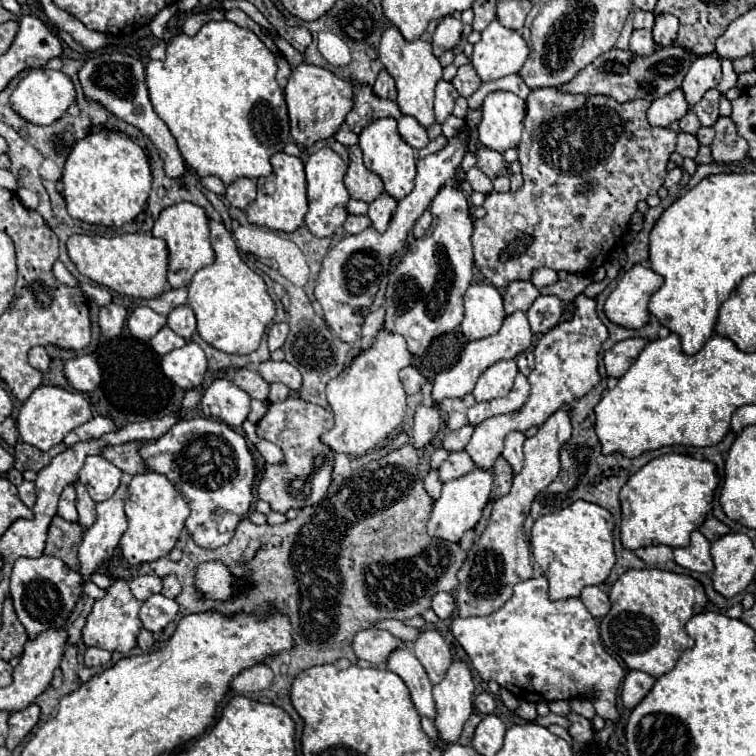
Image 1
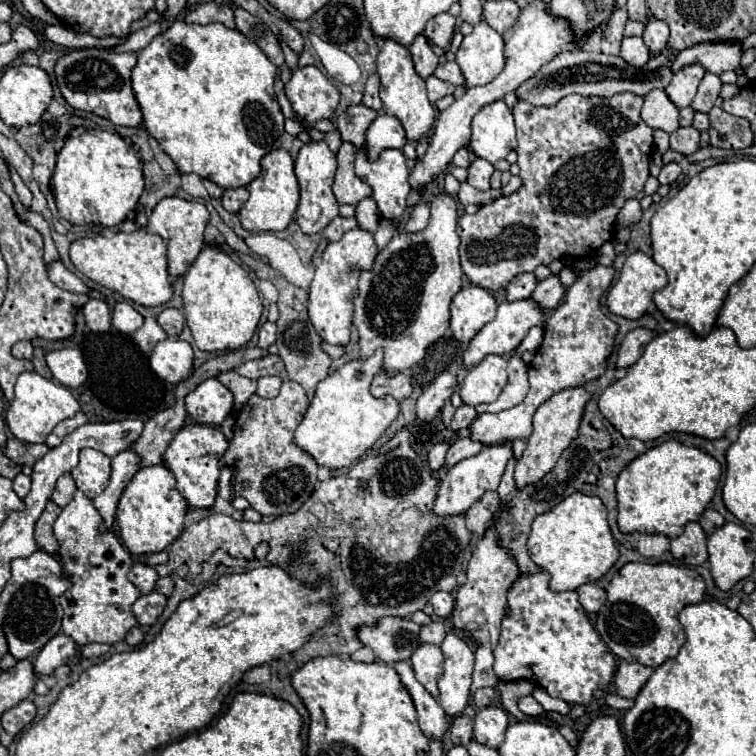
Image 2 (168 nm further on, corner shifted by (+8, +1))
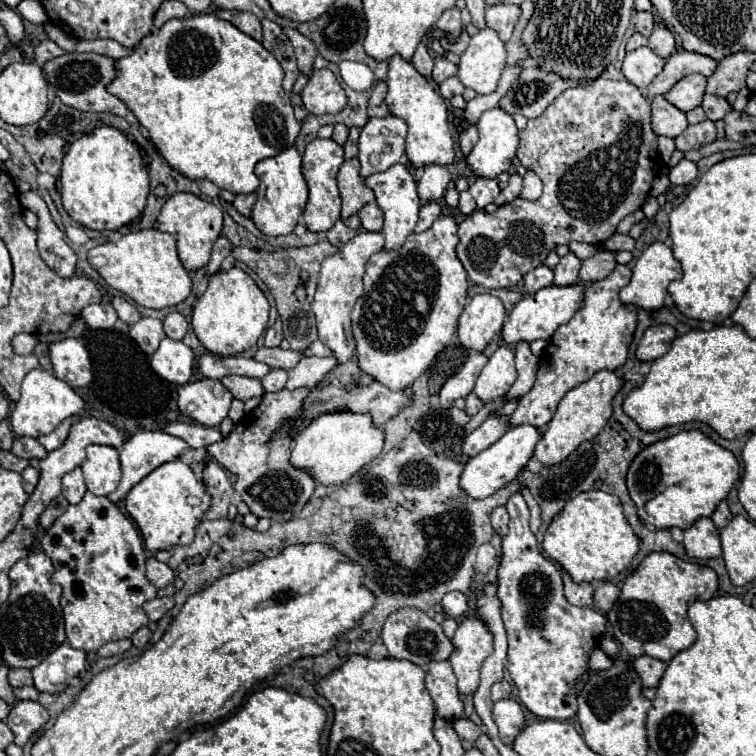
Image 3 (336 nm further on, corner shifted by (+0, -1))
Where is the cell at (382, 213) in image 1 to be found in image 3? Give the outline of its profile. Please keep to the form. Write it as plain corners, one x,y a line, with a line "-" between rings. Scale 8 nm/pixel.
368,202
360,212
360,222
362,222
362,228
364,230
370,230
370,232
380,232
380,228
384,226
384,214
380,212
378,204
376,202

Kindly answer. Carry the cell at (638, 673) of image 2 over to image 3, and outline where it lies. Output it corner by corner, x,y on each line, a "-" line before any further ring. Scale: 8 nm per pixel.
640,656
632,662
632,666
636,668
640,680
642,680
642,688
656,688
664,670
666,670
666,662
660,662
656,658
650,656

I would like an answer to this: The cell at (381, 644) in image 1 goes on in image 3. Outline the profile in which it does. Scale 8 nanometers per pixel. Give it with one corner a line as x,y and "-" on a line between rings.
400,608
400,610
392,612
386,618
386,624
382,628
380,638
382,638
390,658
408,660
408,662
422,666
422,668
432,660
446,660
454,650
452,642
442,632
442,626
436,620
428,618
422,610
416,610
416,608

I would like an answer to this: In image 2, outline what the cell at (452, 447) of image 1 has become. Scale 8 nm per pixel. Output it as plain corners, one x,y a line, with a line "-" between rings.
462,404
460,408
456,408
456,414
454,414
454,418
452,418
452,430
458,432
458,430
470,426
474,418
476,418
476,410
474,410
474,406

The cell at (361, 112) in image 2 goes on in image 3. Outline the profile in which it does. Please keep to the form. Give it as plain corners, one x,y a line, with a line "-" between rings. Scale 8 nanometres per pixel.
350,128
350,136
344,144
346,158
354,158
358,154
358,136
360,136
360,128

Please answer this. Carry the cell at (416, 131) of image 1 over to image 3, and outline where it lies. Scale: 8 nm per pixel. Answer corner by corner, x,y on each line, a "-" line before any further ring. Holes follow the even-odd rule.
388,114
384,118
370,118
360,132
360,176
366,178
374,172
384,172
396,164
404,154
408,126
404,120
-
376,156
376,164
372,162

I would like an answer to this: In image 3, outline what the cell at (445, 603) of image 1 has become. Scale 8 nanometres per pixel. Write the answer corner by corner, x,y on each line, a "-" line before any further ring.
448,592
444,598
442,598
442,610
446,616
450,618
458,618
466,612
468,604
466,604
466,596
462,592

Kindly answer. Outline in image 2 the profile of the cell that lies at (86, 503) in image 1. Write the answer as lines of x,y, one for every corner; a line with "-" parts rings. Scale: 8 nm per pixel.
76,490
72,502
64,506
54,522
54,534
60,544
56,556
62,564
62,574
72,582
72,586
60,596
64,610
62,634
72,638
78,646
92,642
122,642
126,632
138,624
132,614
132,602
140,598
140,592
128,580
132,556
120,538
112,530
102,532
100,524
102,516
82,490

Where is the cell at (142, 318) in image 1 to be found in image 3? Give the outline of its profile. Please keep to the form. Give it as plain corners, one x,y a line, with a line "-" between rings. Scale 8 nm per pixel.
116,296
116,298
112,300
112,306
114,306
118,318
120,318
124,324
128,324
128,326
136,324
136,320
142,318
140,312
138,312
138,308
136,308
132,302
128,302
124,296

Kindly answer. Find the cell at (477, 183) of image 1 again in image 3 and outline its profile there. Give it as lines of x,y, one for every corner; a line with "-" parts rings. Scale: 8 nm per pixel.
466,124
464,126
464,132
460,134
460,150
464,156
468,156
474,148
474,144
478,142
478,132
476,132
476,126
472,124

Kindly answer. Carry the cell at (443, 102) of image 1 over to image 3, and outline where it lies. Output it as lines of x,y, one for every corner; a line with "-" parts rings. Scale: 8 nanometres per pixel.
452,76
452,78
444,80
444,82
438,86
438,90
440,90
440,94
442,94
444,98
452,98
452,96
456,96
456,94
462,94
464,86
462,86
462,82
458,80
458,76

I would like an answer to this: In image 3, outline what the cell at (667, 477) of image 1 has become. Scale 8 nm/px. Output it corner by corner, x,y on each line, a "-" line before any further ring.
698,430
678,432
644,448
630,464
628,492
638,508
638,518
658,530
690,528
698,518
708,518
740,478
732,452
718,446

